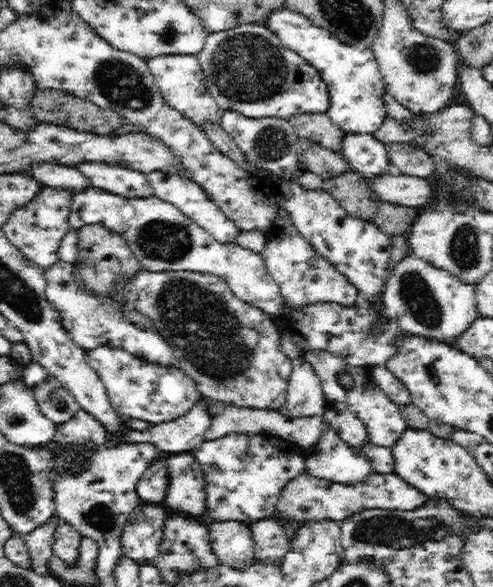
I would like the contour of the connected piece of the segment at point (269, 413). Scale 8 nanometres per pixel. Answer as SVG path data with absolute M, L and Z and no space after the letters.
M226 403L222 413L212 417L210 427L208 427L204 435L204 440L214 441L218 438L226 437L226 434L230 433L264 434L281 438L302 449L310 449L318 444L321 433L326 431L327 426L321 416L289 417L288 414L276 409L252 409Z

